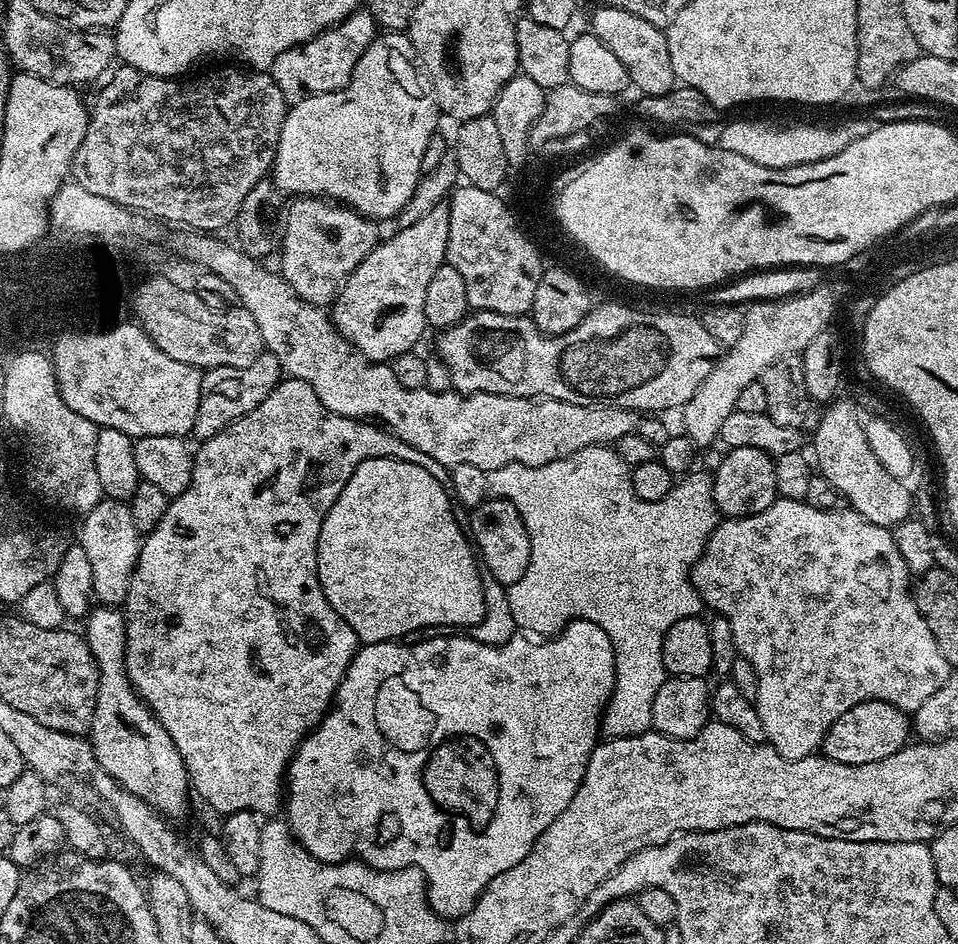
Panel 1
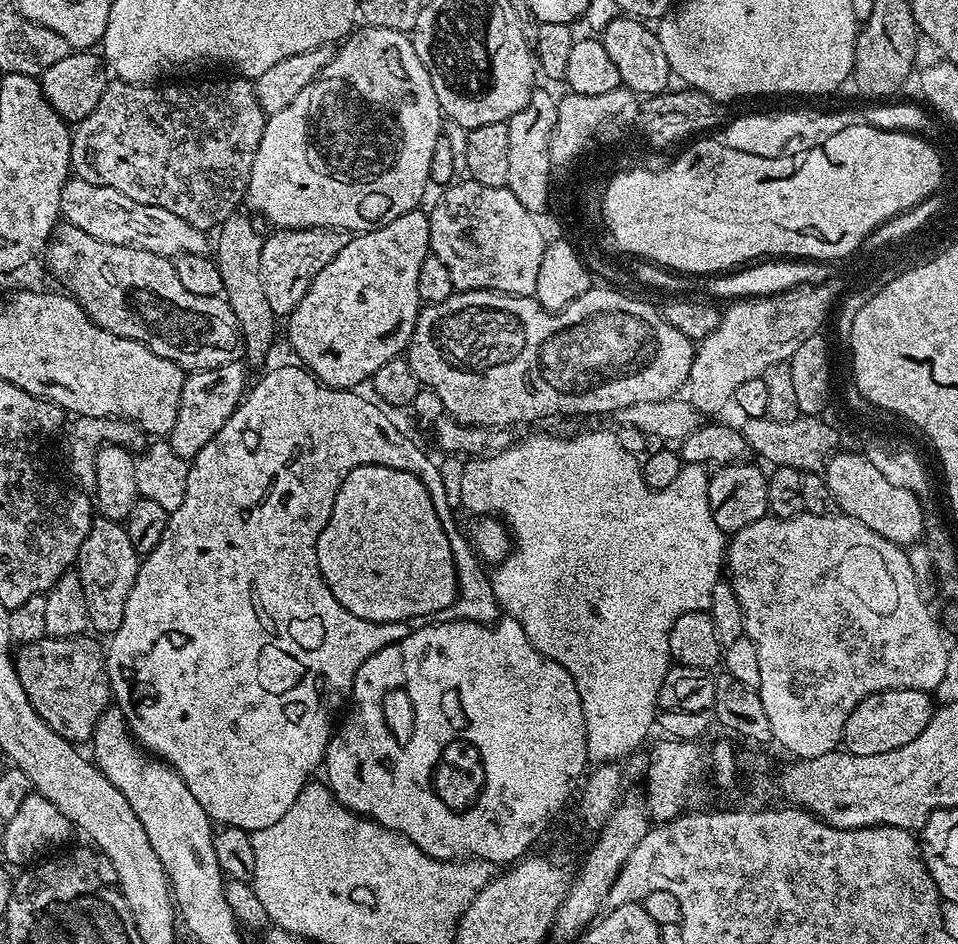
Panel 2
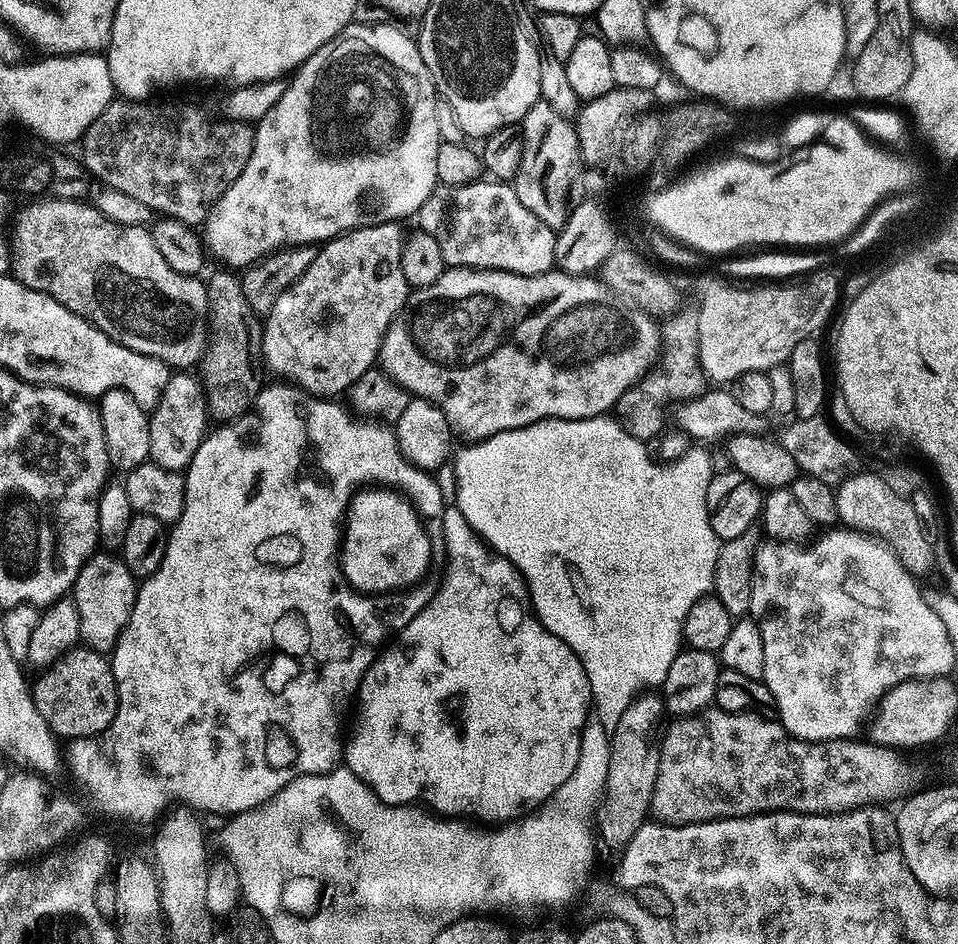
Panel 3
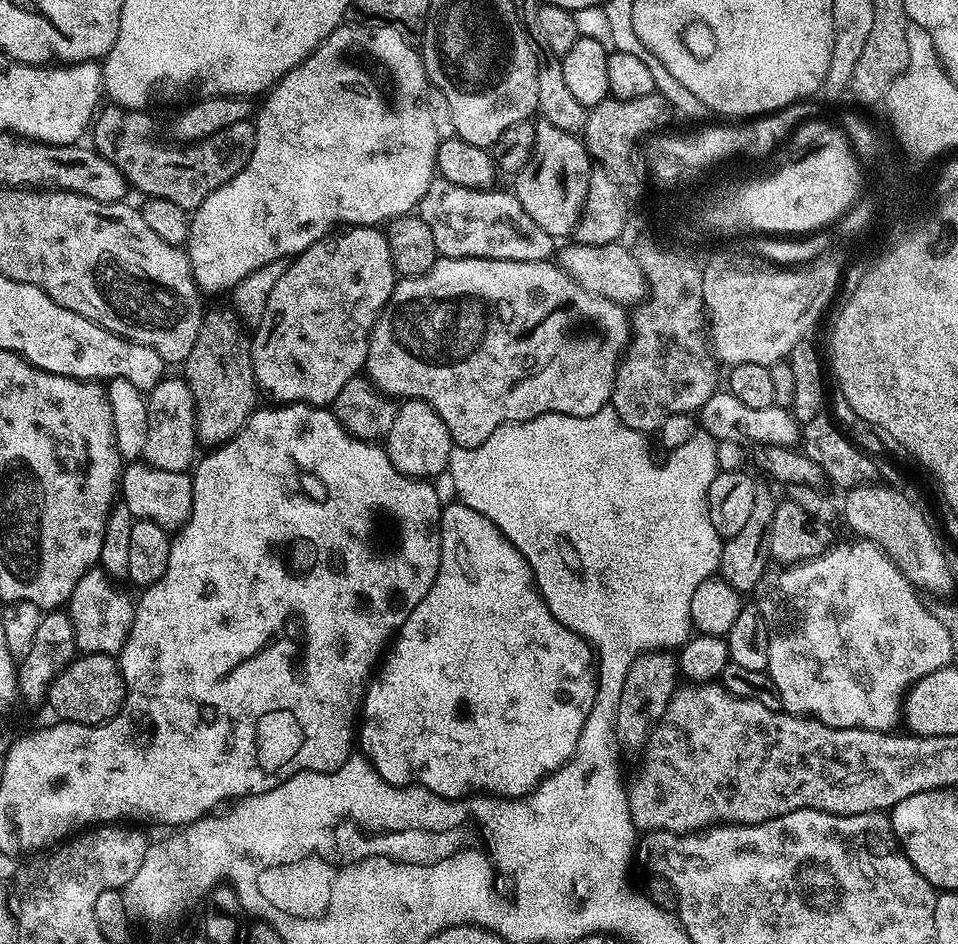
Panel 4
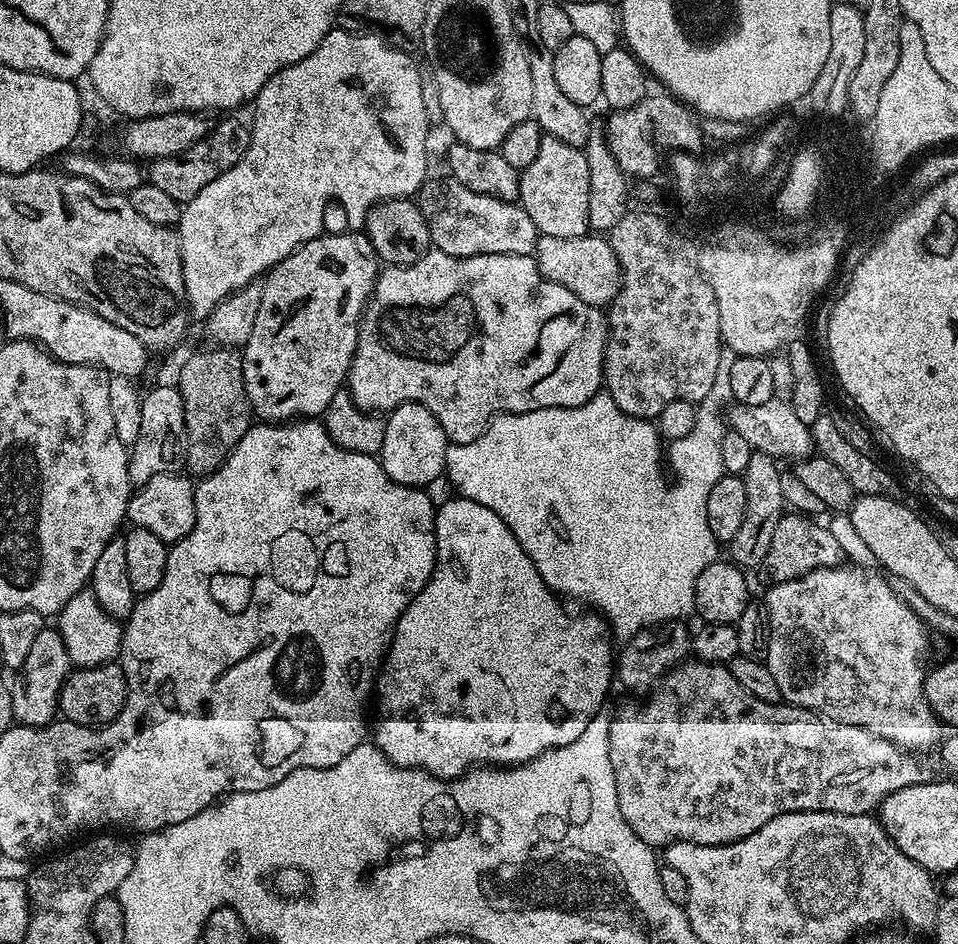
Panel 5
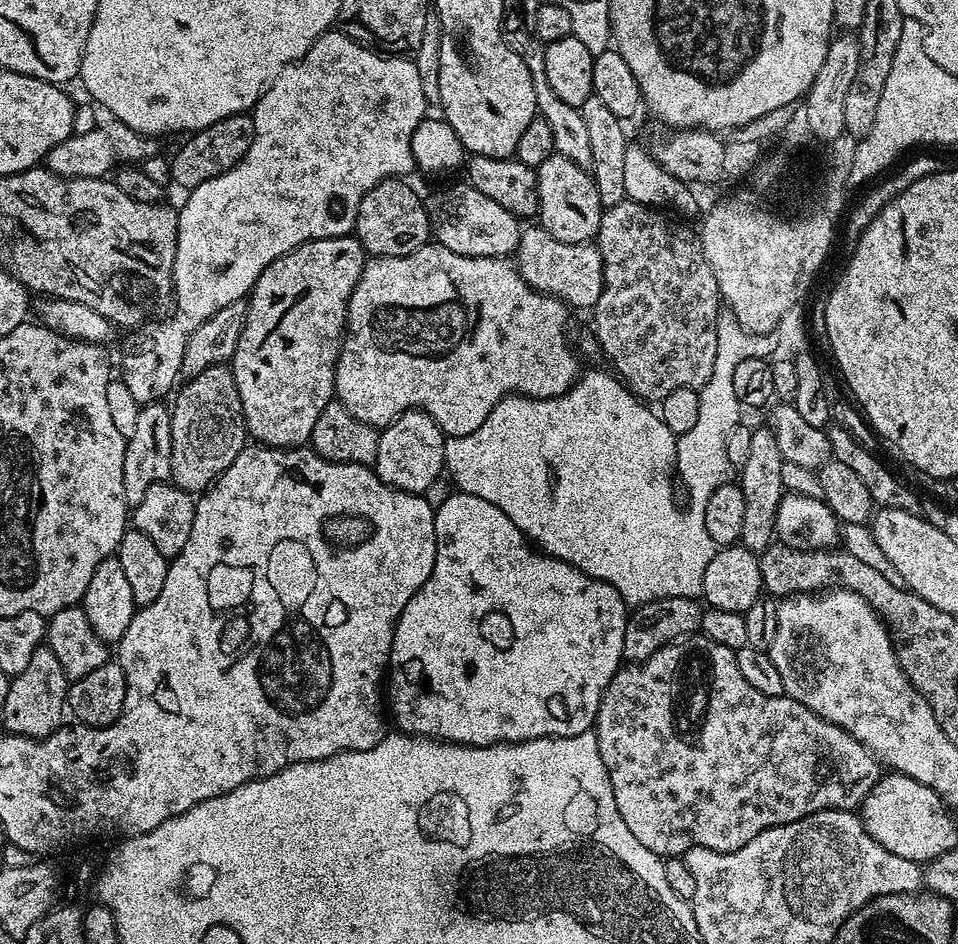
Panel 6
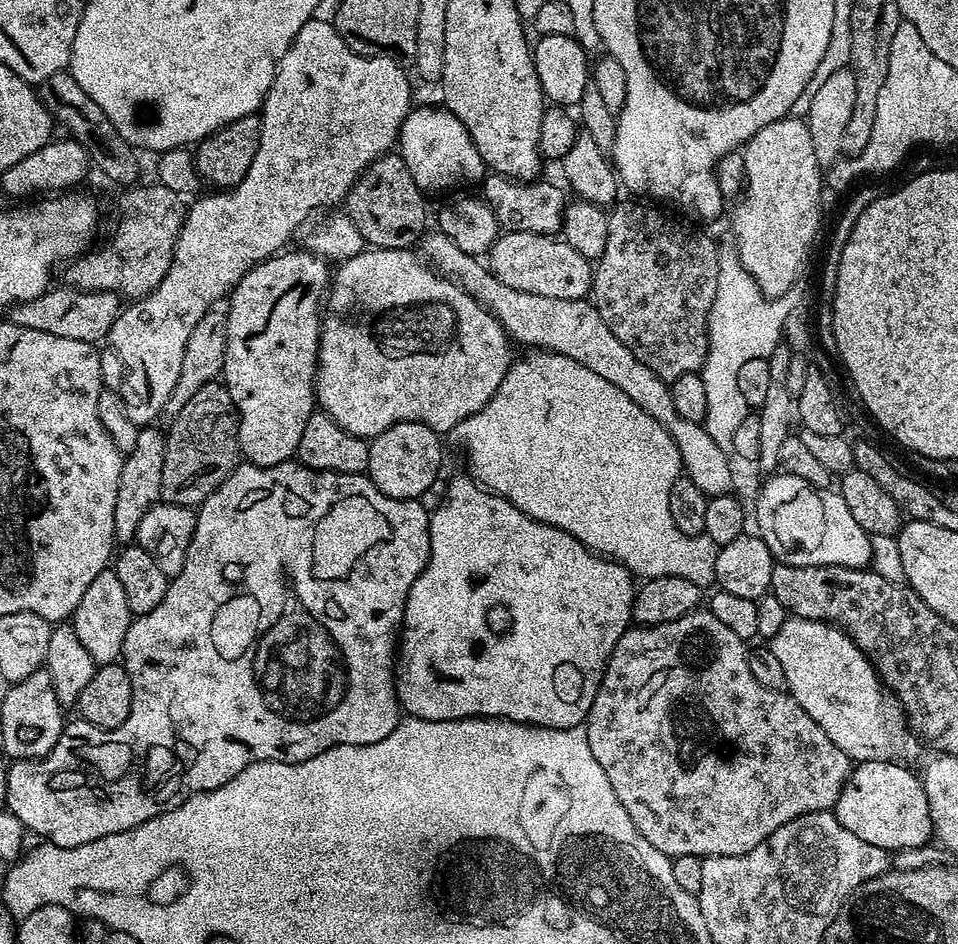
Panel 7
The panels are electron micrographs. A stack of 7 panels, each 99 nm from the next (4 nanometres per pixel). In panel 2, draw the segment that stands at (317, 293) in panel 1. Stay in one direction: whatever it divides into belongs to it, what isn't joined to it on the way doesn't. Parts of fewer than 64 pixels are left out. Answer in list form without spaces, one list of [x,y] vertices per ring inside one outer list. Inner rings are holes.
[[[334,228],[275,229],[270,234],[262,241],[260,277],[273,316],[287,318],[298,306],[298,302],[302,302],[314,278],[318,278],[318,274],[337,256],[350,238],[346,232]]]

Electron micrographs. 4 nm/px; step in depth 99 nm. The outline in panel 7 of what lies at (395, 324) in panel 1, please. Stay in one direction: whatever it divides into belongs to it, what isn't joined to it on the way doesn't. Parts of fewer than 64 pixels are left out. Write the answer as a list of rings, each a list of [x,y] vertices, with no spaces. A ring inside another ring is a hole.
[[[311,250],[281,251],[248,269],[231,289],[226,307],[226,354],[222,383],[236,404],[236,425],[240,454],[247,463],[269,468],[291,461],[296,454],[302,429],[317,411],[316,365],[320,359],[322,301],[330,276],[329,261]]]

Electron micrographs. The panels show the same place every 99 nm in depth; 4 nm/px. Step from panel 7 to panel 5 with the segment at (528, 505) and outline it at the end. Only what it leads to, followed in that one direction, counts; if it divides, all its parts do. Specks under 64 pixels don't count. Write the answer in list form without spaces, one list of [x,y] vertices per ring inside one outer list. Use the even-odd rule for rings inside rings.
[[[601,390],[581,408],[543,408],[529,412],[505,412],[497,416],[488,423],[488,429],[481,436],[474,438],[474,442],[449,443],[444,471],[451,480],[453,489],[463,499],[478,502],[486,506],[486,510],[494,510],[494,514],[498,514],[498,518],[506,522],[514,538],[518,538],[522,550],[526,550],[528,557],[536,563],[538,574],[542,574],[553,592],[564,598],[573,596],[584,604],[593,604],[596,607],[593,609],[603,615],[611,635],[617,641],[627,642],[639,632],[669,622],[683,621],[683,616],[691,617],[696,606],[698,574],[702,574],[702,570],[706,570],[706,566],[710,566],[718,556],[718,542],[714,534],[710,534],[706,520],[680,520],[680,508],[672,508],[672,504],[668,504],[668,493],[671,490],[664,492],[669,485],[660,473],[660,444],[662,445],[662,437],[655,423],[626,414],[607,391]]]

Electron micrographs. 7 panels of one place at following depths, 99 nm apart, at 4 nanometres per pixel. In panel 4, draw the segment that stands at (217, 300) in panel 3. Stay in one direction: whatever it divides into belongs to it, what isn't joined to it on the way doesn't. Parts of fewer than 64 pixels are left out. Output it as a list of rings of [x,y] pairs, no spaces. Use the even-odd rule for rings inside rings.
[[[209,307],[198,330],[198,342],[194,342],[194,350],[190,350],[190,354],[184,359],[182,379],[192,391],[196,407],[196,438],[201,445],[219,446],[226,443],[231,436],[237,436],[258,407],[258,389],[252,365],[252,342],[249,333],[244,333],[244,328],[246,329],[245,321],[241,320],[231,307]]]

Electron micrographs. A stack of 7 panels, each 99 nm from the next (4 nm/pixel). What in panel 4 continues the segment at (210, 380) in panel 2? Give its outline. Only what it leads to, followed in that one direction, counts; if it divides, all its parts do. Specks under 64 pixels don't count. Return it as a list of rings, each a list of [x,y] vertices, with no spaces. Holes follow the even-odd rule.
[[[165,378],[157,382],[147,393],[148,429],[143,459],[158,470],[188,472],[197,459],[196,407],[190,386],[182,378]]]

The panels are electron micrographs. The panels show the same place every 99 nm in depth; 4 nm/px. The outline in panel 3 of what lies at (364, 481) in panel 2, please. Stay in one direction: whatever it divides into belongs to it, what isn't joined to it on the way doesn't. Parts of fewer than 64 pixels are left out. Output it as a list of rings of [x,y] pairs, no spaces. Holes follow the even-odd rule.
[[[368,486],[352,496],[342,526],[338,554],[345,581],[363,595],[380,596],[385,588],[426,576],[432,560],[427,527],[408,497],[388,486]]]

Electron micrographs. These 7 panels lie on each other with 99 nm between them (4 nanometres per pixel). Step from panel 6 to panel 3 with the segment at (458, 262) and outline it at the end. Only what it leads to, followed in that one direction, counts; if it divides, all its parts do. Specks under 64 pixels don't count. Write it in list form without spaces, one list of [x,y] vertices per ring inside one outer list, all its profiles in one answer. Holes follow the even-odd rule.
[[[448,268],[441,275],[440,278],[433,285],[425,288],[417,288],[408,297],[408,303],[404,305],[403,312],[397,315],[396,319],[392,321],[391,327],[384,335],[384,342],[380,347],[379,363],[382,365],[385,372],[392,376],[398,383],[408,391],[413,397],[420,397],[426,399],[434,404],[438,409],[442,410],[446,416],[446,422],[449,423],[450,428],[457,437],[460,436],[464,442],[475,442],[477,440],[485,440],[499,432],[506,430],[514,430],[522,426],[530,426],[539,420],[588,420],[592,416],[603,416],[611,413],[615,409],[618,398],[622,398],[622,394],[626,394],[628,390],[635,387],[640,380],[644,379],[657,367],[658,361],[662,356],[662,328],[653,317],[647,316],[641,308],[636,307],[635,304],[624,299],[623,296],[616,295],[603,279],[595,280],[595,275],[589,274],[586,276],[570,276],[565,272],[553,270],[550,272],[543,272],[537,276],[522,276],[516,275],[513,272],[498,272],[495,270],[475,270],[473,268]]]

